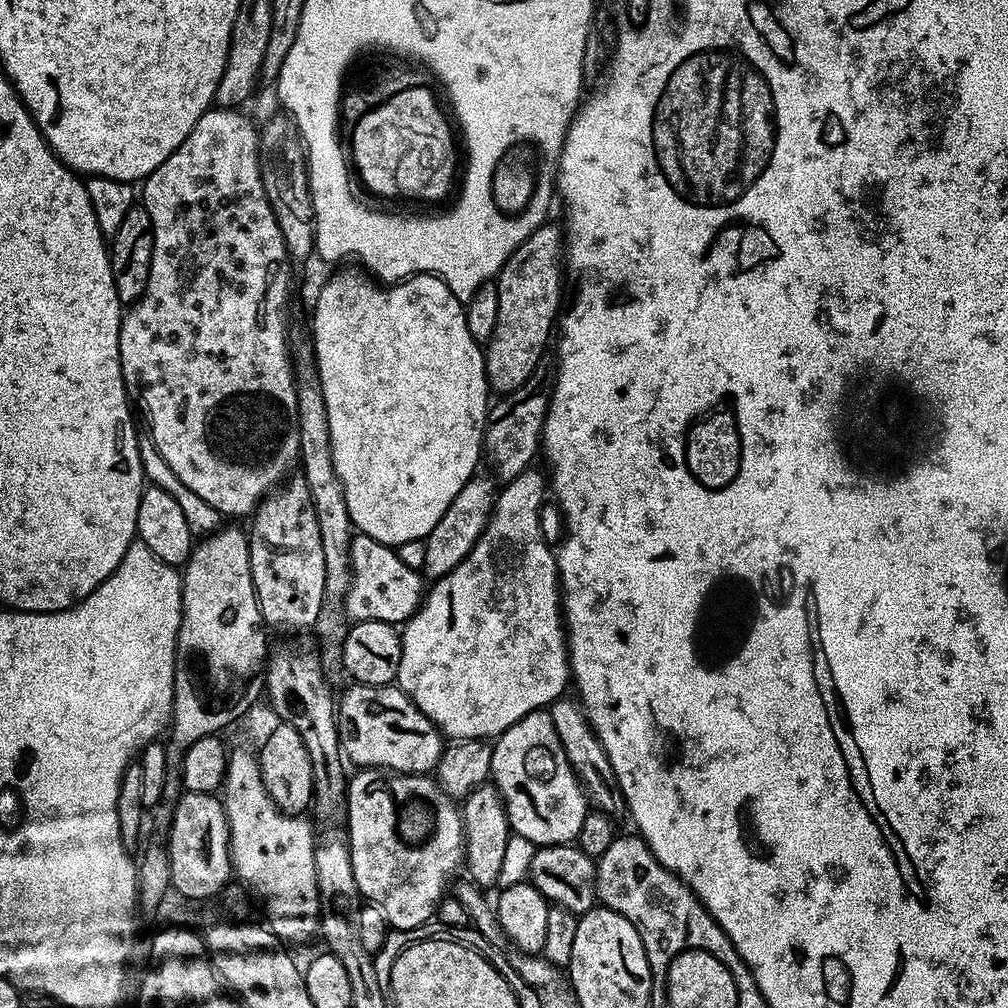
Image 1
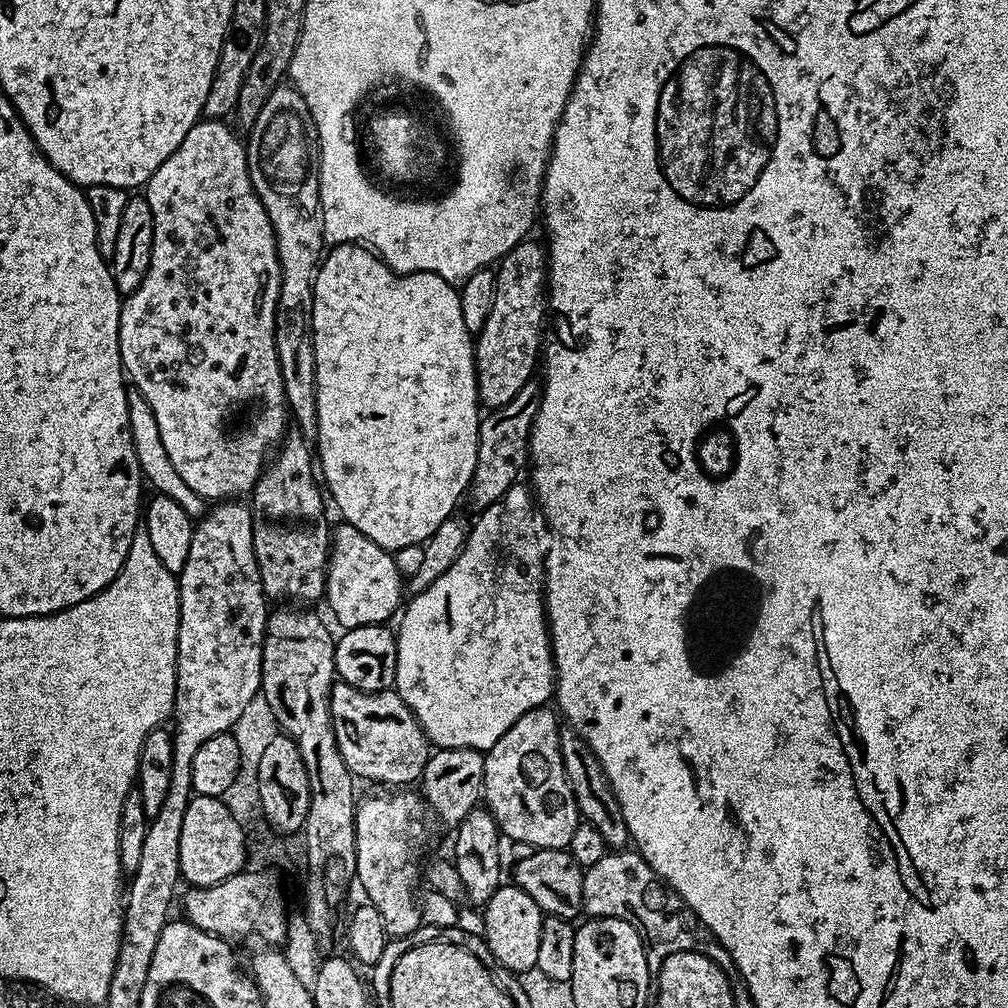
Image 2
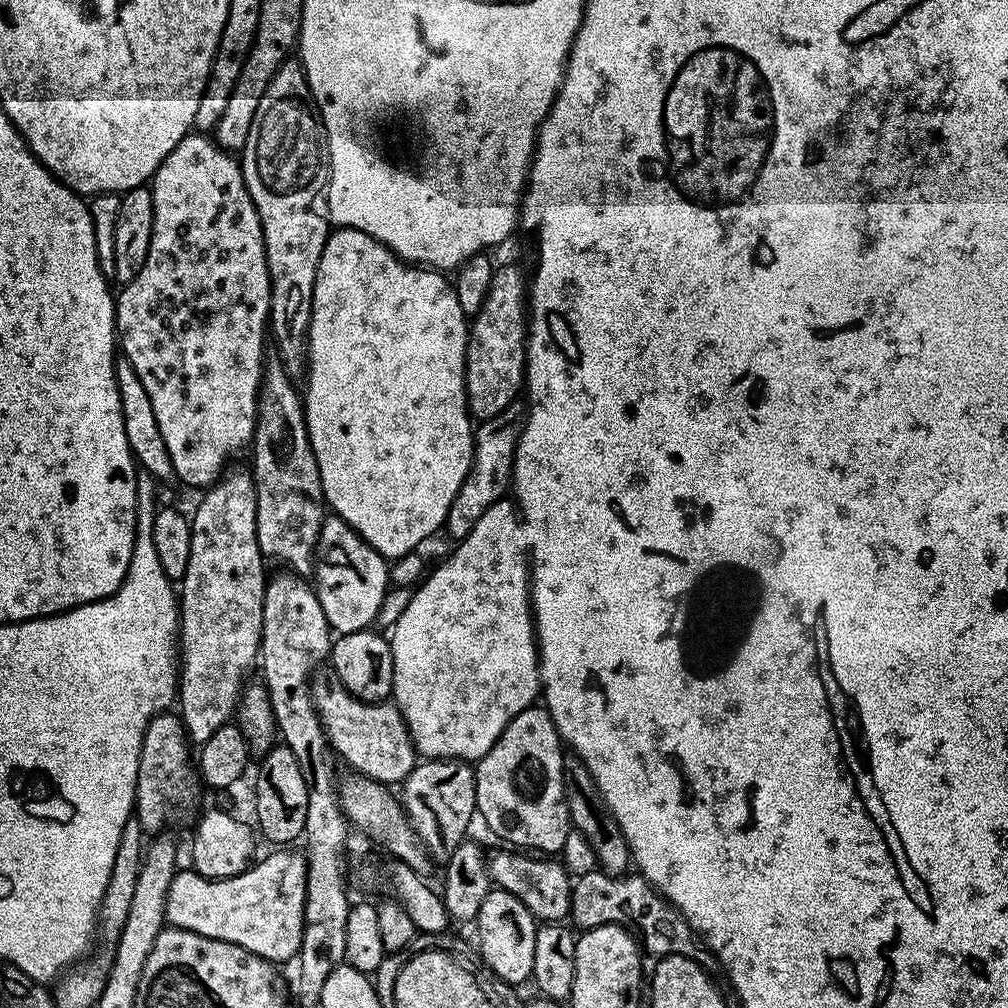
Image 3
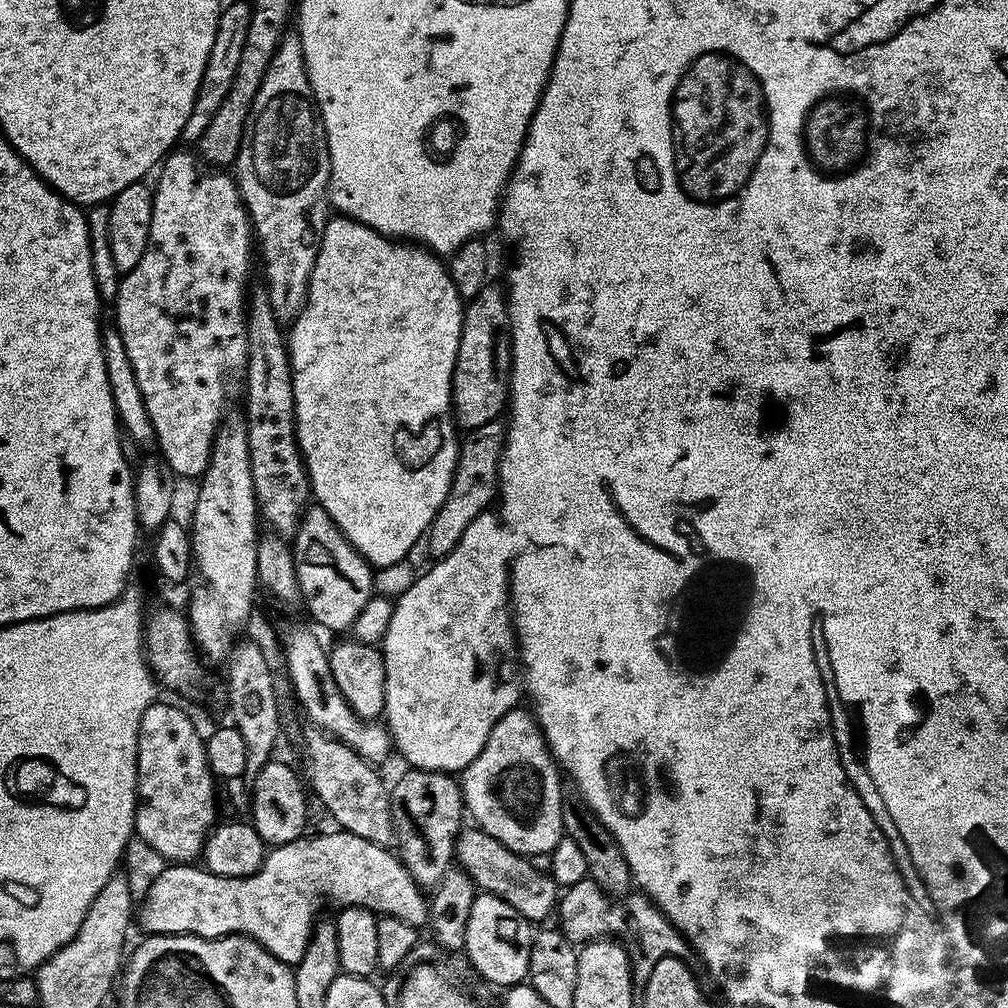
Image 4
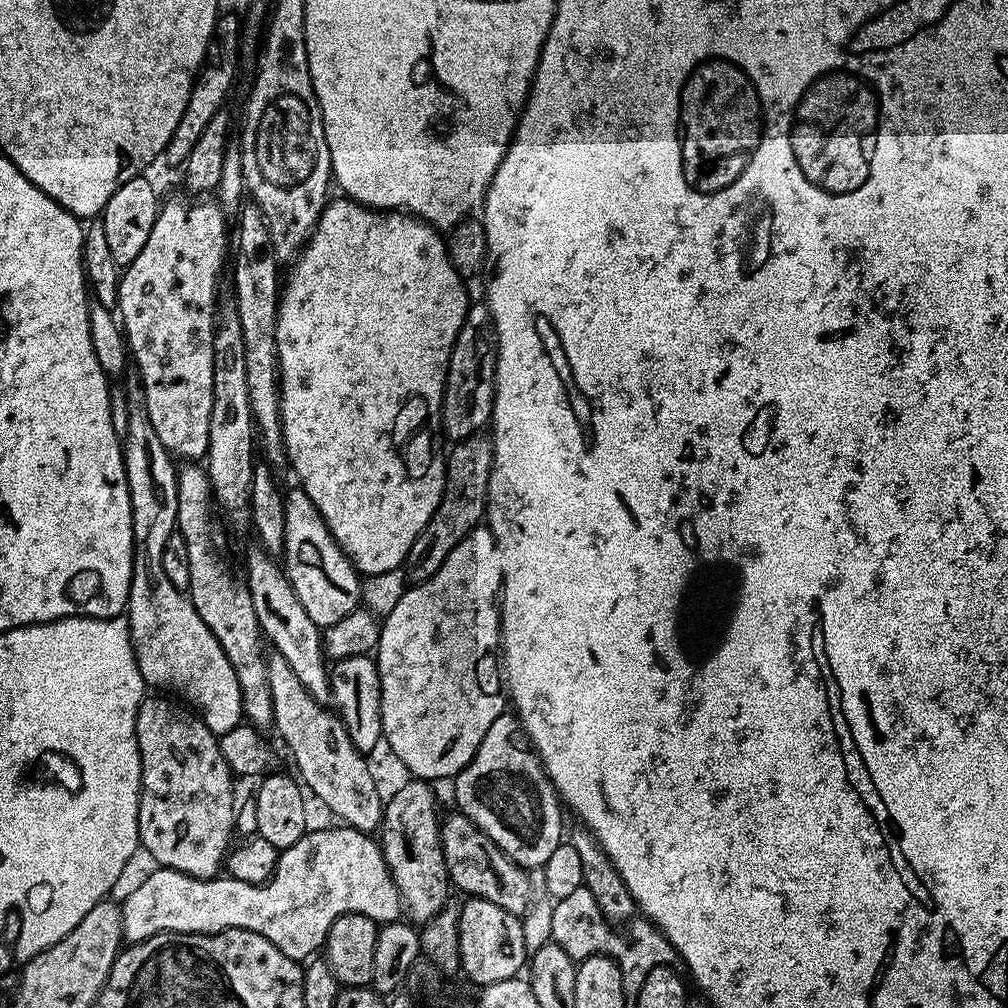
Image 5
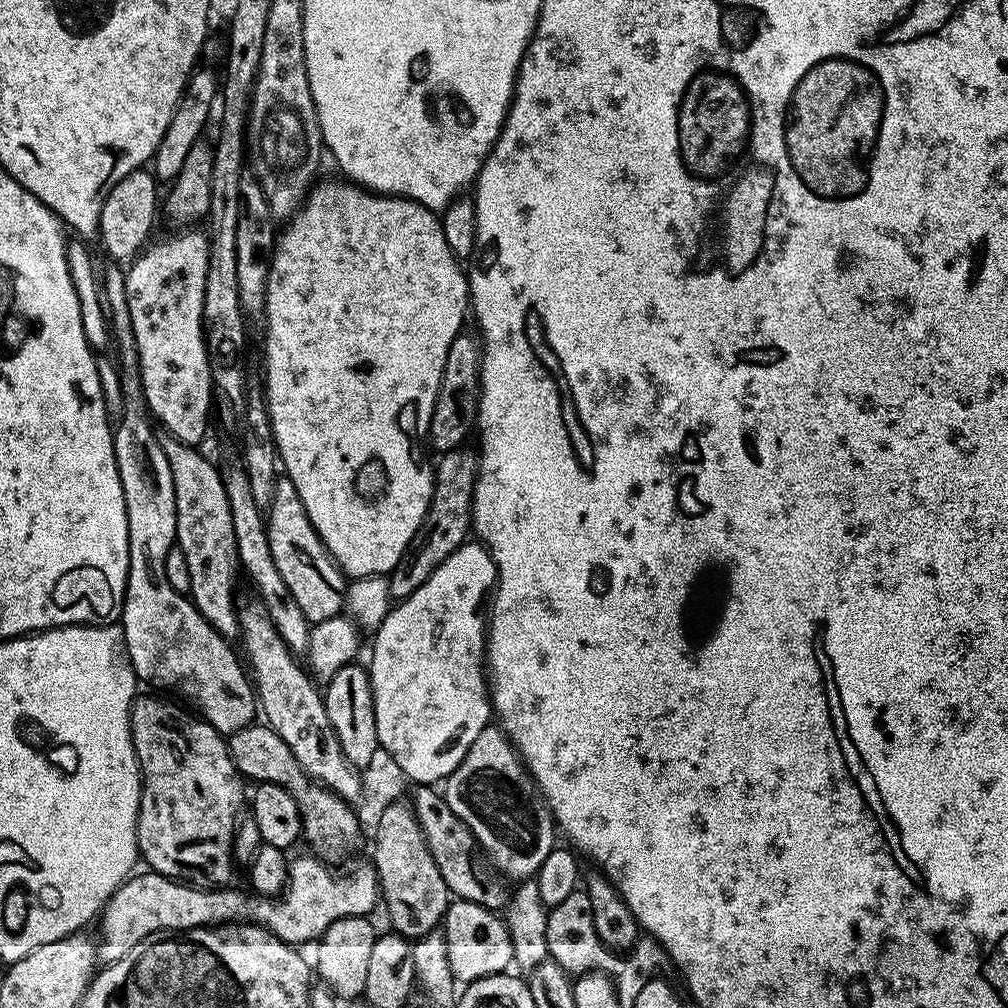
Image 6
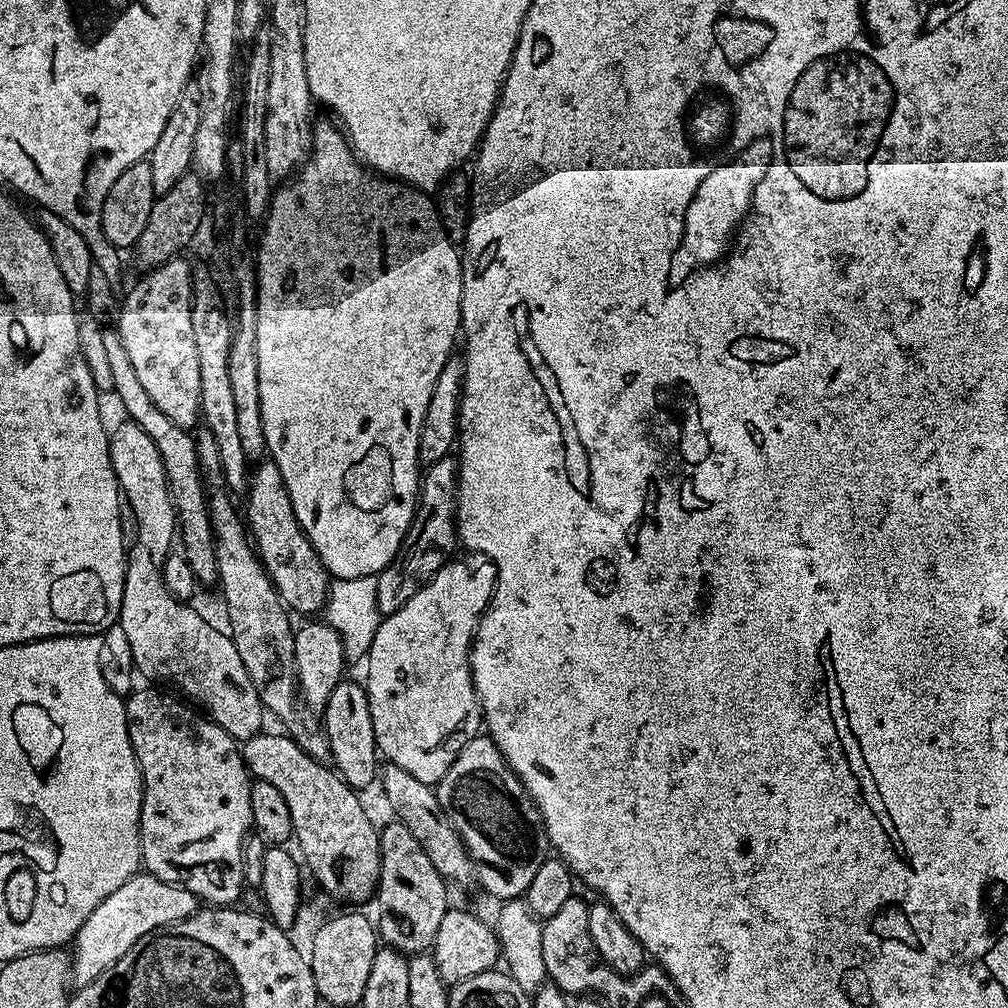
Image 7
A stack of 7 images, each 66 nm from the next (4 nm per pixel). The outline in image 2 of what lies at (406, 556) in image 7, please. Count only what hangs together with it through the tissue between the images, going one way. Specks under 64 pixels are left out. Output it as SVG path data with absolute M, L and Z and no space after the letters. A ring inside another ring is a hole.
M539 379L529 380L518 394L506 406L493 408L481 419L480 437L478 438L478 462L472 475L472 483L468 485L467 499L472 499L476 510L489 508L494 502L506 494L512 485L517 483L520 471L525 471L529 463L528 439L532 433L532 420L538 414L542 384Z

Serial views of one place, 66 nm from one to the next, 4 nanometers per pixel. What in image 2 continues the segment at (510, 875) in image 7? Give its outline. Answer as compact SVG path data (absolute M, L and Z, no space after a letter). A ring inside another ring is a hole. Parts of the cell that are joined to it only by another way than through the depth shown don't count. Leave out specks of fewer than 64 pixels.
M535 708L522 714L522 718L494 742L484 758L483 803L496 819L501 833L507 839L509 836L509 841L526 843L533 850L567 849L574 830L582 822L562 766L560 733L557 725L548 724L546 713Z

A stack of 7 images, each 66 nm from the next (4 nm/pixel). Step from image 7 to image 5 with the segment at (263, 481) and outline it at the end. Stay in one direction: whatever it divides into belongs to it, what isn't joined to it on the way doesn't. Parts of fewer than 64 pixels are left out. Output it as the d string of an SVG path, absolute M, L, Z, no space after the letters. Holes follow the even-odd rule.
M293 486L289 492L283 493L285 514L285 542L282 553L282 567L288 575L290 586L294 586L294 594L298 594L298 602L302 602L302 610L310 614L310 622L314 622L322 630L341 622L361 603L361 573L348 561L348 556L338 546L338 542L330 534L326 522L310 502L310 498L299 486Z

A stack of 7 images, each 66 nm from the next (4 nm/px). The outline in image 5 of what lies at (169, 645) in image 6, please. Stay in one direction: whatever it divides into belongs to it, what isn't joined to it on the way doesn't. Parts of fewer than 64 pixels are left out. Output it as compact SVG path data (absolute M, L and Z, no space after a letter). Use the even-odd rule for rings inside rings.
M134 362L127 363L124 370L124 382L120 390L126 398L127 430L122 438L124 469L127 472L127 486L130 490L130 506L132 520L132 581L126 619L132 635L132 649L136 651L136 665L142 674L145 685L149 689L165 688L165 693L179 698L189 709L195 710L207 728L217 736L229 733L234 726L243 721L242 692L238 690L238 677L234 675L234 666L230 666L230 658L226 658L226 650L214 638L210 626L202 622L198 610L194 610L191 600L181 589L166 578L166 570L162 567L162 554L166 550L166 542L177 531L178 486L177 469L173 466L171 453L162 446L157 431L150 422L149 411L146 410L144 384L141 374Z

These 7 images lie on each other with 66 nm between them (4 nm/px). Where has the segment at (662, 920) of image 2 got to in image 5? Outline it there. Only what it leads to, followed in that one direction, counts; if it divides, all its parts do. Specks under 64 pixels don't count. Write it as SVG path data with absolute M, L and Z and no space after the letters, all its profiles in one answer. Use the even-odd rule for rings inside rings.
M588 888L573 890L566 898L555 901L553 906L553 932L551 943L562 946L574 961L591 956L609 956L618 966L624 983L625 1005L632 1006L642 990L646 976L655 967L672 966L678 957L674 946L664 937L664 933L647 918L633 918L623 926L613 926L598 910L594 894Z

